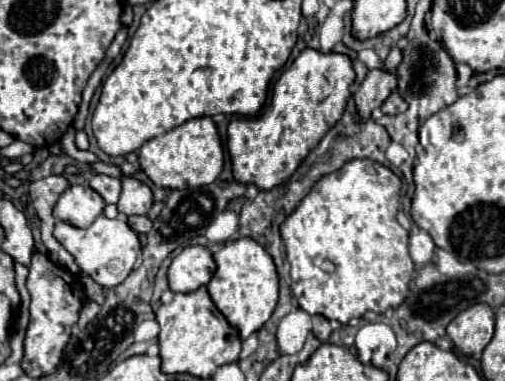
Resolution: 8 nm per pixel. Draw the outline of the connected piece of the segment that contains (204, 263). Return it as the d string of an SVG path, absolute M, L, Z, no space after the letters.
M205 246L183 248L169 266L169 288L173 292L193 292L205 286L215 274L215 260Z

